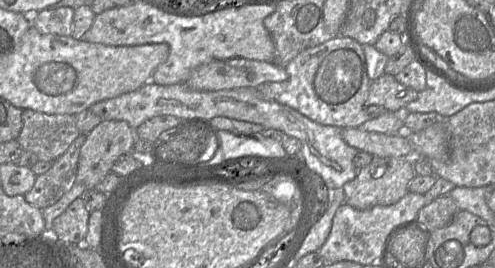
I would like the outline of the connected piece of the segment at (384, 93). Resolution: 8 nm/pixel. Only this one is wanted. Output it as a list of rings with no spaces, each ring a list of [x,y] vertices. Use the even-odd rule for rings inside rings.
[[[383,74],[370,82],[365,107],[378,105],[387,111],[397,111],[418,97],[416,90],[399,83],[395,76]]]

